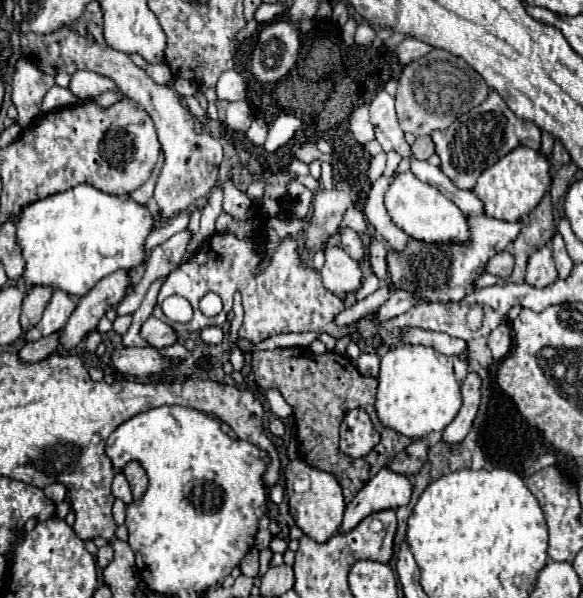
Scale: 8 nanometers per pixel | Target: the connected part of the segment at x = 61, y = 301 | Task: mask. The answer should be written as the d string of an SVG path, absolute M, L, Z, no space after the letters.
M54 289L52 297L50 297L50 303L44 311L42 321L36 327L32 327L28 333L24 333L26 339L36 341L36 339L42 339L42 337L48 337L48 335L60 331L74 309L76 309L76 303L70 299L70 295L66 295L64 291Z

